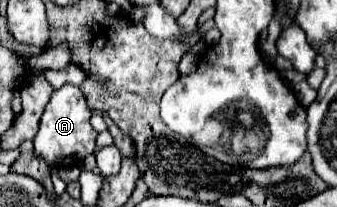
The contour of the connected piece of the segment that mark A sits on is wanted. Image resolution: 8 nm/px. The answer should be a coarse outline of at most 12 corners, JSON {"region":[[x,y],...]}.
{"region":[[56,89],[40,119],[34,153],[76,167],[96,149],[86,97]]}

